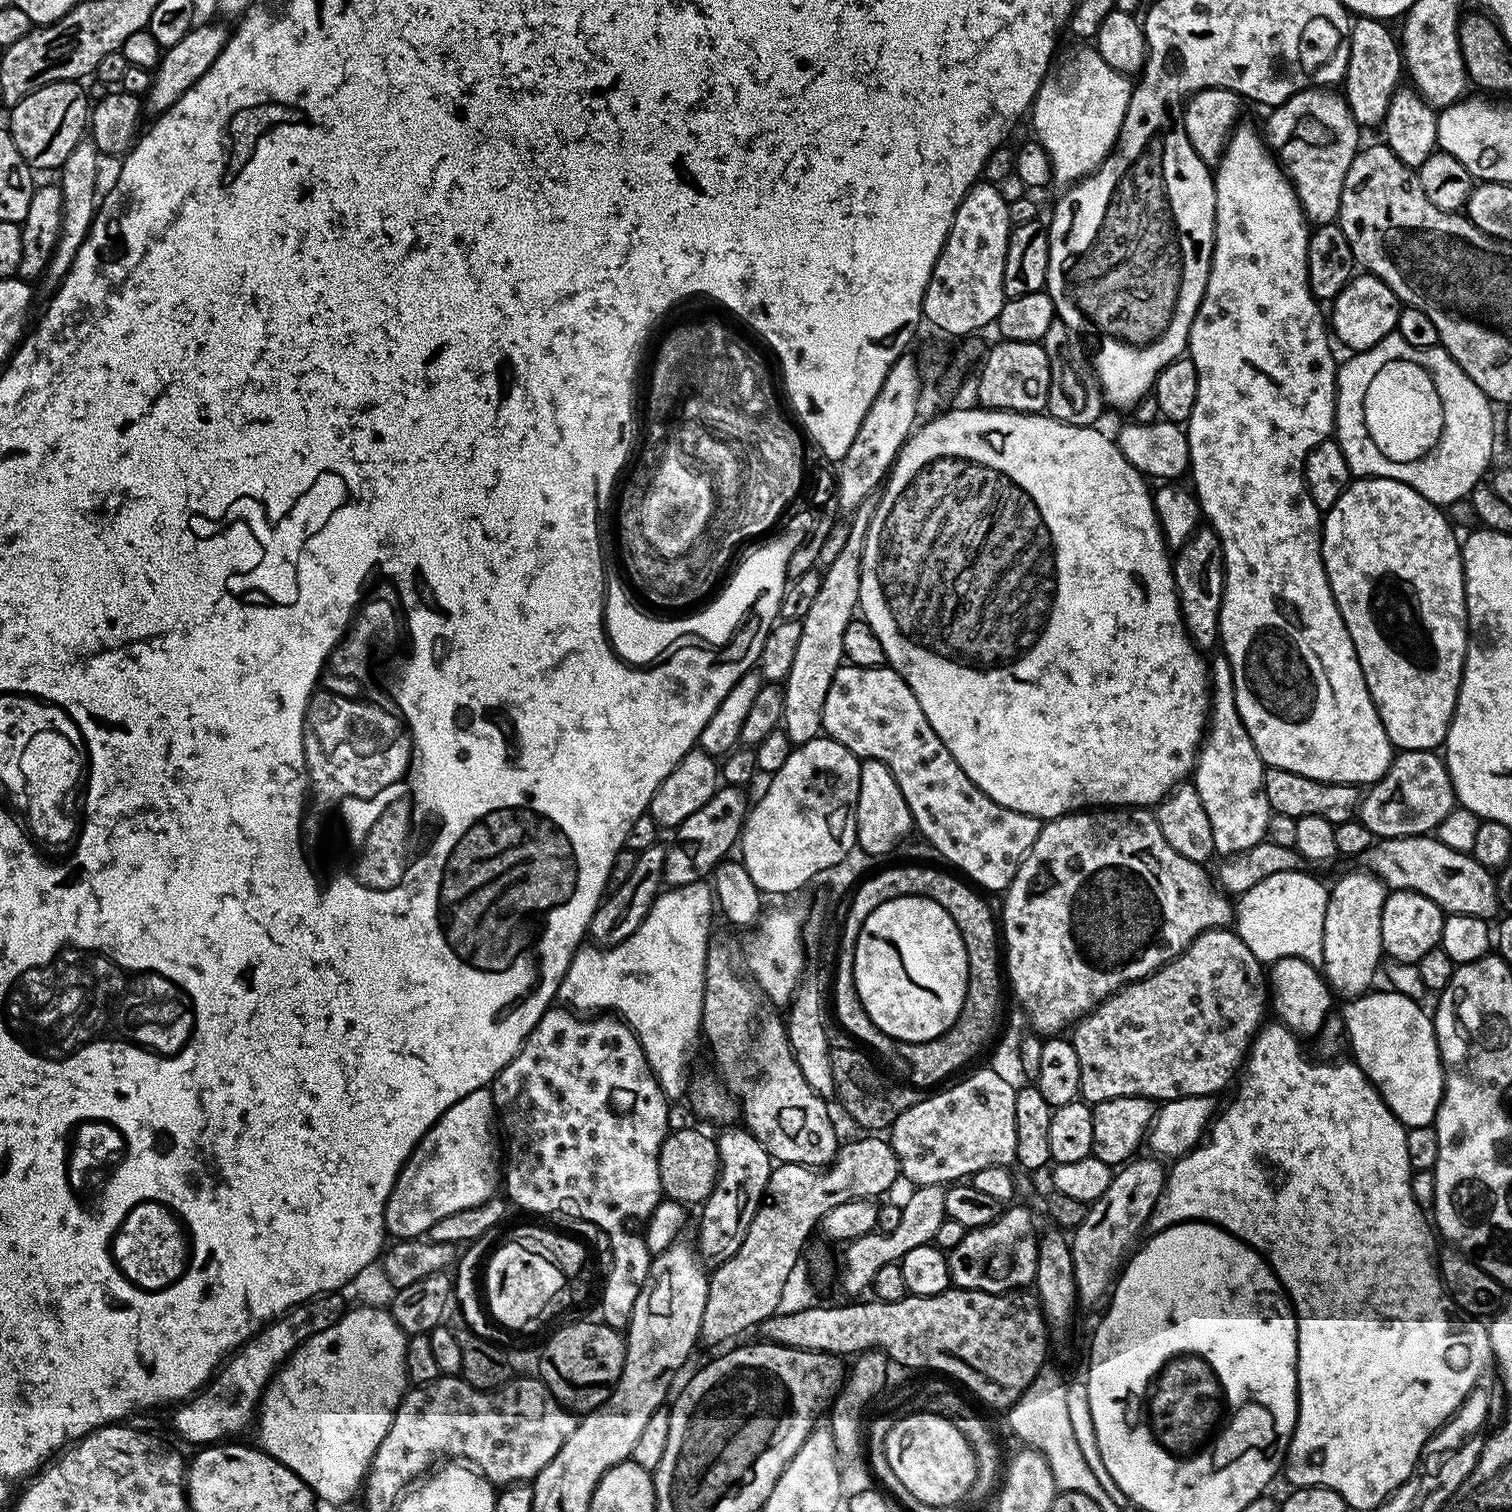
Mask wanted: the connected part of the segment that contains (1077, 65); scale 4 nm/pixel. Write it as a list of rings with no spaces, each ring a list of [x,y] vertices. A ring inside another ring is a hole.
[[[1080,46],[1053,80],[1051,77],[1041,84],[1030,117],[1035,139],[1050,158],[1057,185],[1071,186],[1090,175],[1116,147],[1133,87],[1133,81],[1106,63],[1092,46]]]

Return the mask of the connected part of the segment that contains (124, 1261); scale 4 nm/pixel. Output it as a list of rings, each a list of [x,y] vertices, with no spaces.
[[[147,1197],[144,1200],[136,1200],[134,1206],[124,1207],[124,1212],[114,1210],[112,1214],[113,1225],[110,1226],[110,1253],[108,1261],[116,1267],[116,1272],[126,1290],[133,1289],[137,1294],[144,1296],[161,1296],[171,1291],[171,1288],[182,1286],[186,1278],[190,1278],[192,1265],[195,1261],[194,1249],[196,1239],[190,1227],[190,1221],[184,1220],[183,1214],[178,1214],[177,1208],[171,1208],[168,1200]]]

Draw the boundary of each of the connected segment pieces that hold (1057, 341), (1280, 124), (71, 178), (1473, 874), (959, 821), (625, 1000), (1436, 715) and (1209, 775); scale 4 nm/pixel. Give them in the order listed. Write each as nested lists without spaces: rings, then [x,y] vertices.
[[[1057,318],[1050,322],[1050,330],[1046,330],[1043,338],[1046,358],[1050,362],[1050,394],[1048,395],[1047,415],[1058,422],[1066,422],[1070,426],[1091,428],[1097,423],[1096,419],[1106,409],[1106,397],[1100,387],[1099,379],[1089,374],[1083,380],[1076,373],[1076,368],[1070,361],[1076,356],[1076,336],[1071,328],[1066,327]]]
[[[1328,86],[1304,88],[1295,92],[1284,104],[1277,104],[1271,109],[1268,121],[1262,127],[1266,143],[1272,149],[1280,167],[1288,174],[1289,180],[1296,188],[1296,197],[1304,208],[1304,215],[1313,225],[1331,224],[1339,217],[1342,202],[1342,182],[1346,182],[1346,170],[1354,162],[1356,153],[1362,147],[1360,135],[1362,129],[1350,114],[1348,102],[1339,91]]]
[[[85,138],[70,150],[66,162],[58,169],[58,187],[64,198],[64,217],[60,223],[60,237],[56,240],[56,246],[52,249],[52,257],[42,273],[45,293],[51,294],[59,288],[61,282],[66,278],[82,242],[87,238],[88,231],[92,225],[92,219],[96,217],[98,207],[98,192],[96,196],[96,179],[100,176],[100,163],[102,157],[96,144],[91,138]]]
[[[1435,835],[1377,839],[1364,853],[1362,863],[1384,883],[1385,889],[1422,894],[1445,914],[1466,914],[1492,922],[1497,919],[1496,911],[1501,911],[1497,877],[1469,853],[1450,850]]]
[[[850,663],[841,666],[834,674],[834,682],[830,682],[826,706],[822,706],[822,732],[827,739],[846,746],[846,750],[850,750],[857,758],[877,760],[888,767],[902,790],[902,798],[906,798],[906,806],[910,806],[915,831],[920,831],[928,839],[929,846],[942,859],[949,860],[957,873],[963,874],[981,889],[989,888],[997,894],[1008,889],[1020,868],[1020,861],[1038,838],[1041,821],[1030,814],[1022,814],[994,802],[994,798],[970,782],[966,770],[958,766],[950,750],[946,750],[942,738],[934,734],[908,683],[894,669],[890,666],[859,668]]]
[[[699,880],[661,891],[646,918],[630,938],[612,948],[581,946],[560,983],[558,1000],[580,1014],[615,1014],[627,1022],[646,1054],[646,1062],[669,1101],[685,1095],[689,1085],[688,1059],[702,1036],[704,1019],[704,967],[708,938],[714,930],[714,893],[711,883]]]
[[[1381,476],[1375,478],[1356,478],[1334,502],[1330,511],[1323,513],[1322,531],[1320,533],[1320,553],[1324,559],[1326,578],[1330,582],[1330,590],[1334,594],[1334,602],[1342,614],[1342,622],[1350,634],[1350,642],[1354,642],[1354,650],[1358,654],[1358,666],[1362,666],[1362,678],[1366,678],[1366,686],[1370,690],[1370,698],[1378,710],[1378,718],[1390,738],[1393,749],[1413,752],[1414,750],[1436,750],[1443,745],[1448,736],[1448,727],[1456,709],[1456,699],[1460,689],[1460,679],[1464,673],[1464,659],[1468,653],[1468,611],[1466,610],[1466,590],[1464,589],[1464,559],[1460,556],[1461,541],[1456,540],[1456,532],[1452,524],[1443,516],[1441,509],[1431,504],[1418,490],[1406,486],[1397,480],[1387,480]]]
[[[1217,656],[1210,664],[1210,711],[1204,739],[1198,749],[1194,783],[1202,806],[1206,806],[1206,818],[1210,818],[1217,853],[1227,858],[1262,843],[1268,836],[1268,821],[1274,813],[1266,802],[1265,762],[1238,714],[1232,667],[1227,656]]]

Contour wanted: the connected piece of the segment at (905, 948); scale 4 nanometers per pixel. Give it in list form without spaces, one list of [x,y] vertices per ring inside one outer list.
[[[900,896],[890,901],[884,901],[868,918],[858,934],[856,949],[854,950],[854,986],[856,996],[864,1013],[882,1030],[884,1035],[892,1042],[917,1044],[926,1042],[930,1038],[938,1038],[958,1018],[962,1010],[962,1002],[966,998],[966,986],[970,979],[970,961],[966,958],[966,946],[962,946],[962,934],[958,934],[958,926],[954,926],[954,918],[938,902],[925,896]]]

